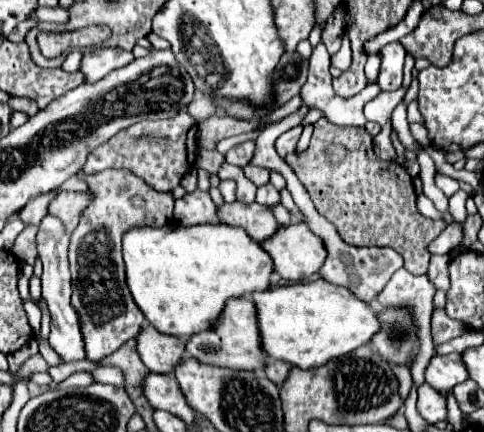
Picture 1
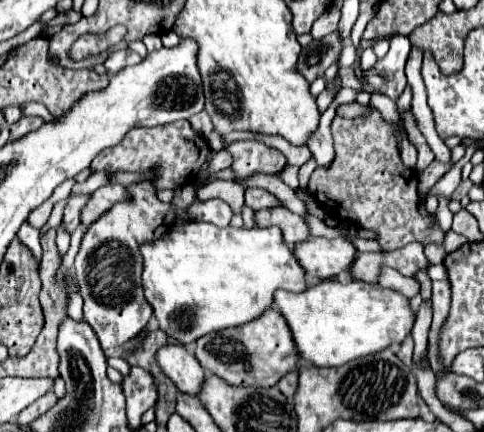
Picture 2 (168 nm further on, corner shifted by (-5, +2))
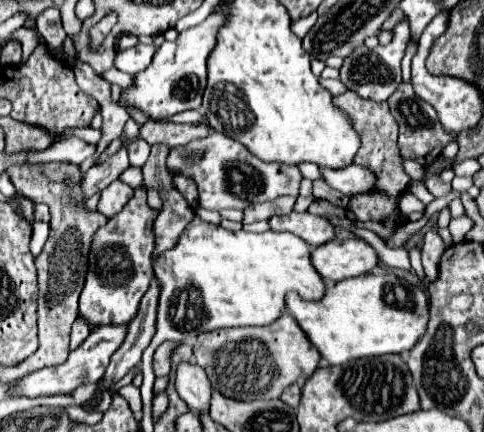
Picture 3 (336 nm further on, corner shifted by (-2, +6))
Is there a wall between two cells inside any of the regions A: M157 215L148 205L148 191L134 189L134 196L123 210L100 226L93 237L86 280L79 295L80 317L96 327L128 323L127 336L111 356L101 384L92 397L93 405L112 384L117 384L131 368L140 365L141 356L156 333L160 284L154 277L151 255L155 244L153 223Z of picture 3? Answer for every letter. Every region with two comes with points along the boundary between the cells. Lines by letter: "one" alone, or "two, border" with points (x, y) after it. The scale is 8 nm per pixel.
A: two, border (154, 277), (138, 303), (137, 312), (127, 322)

